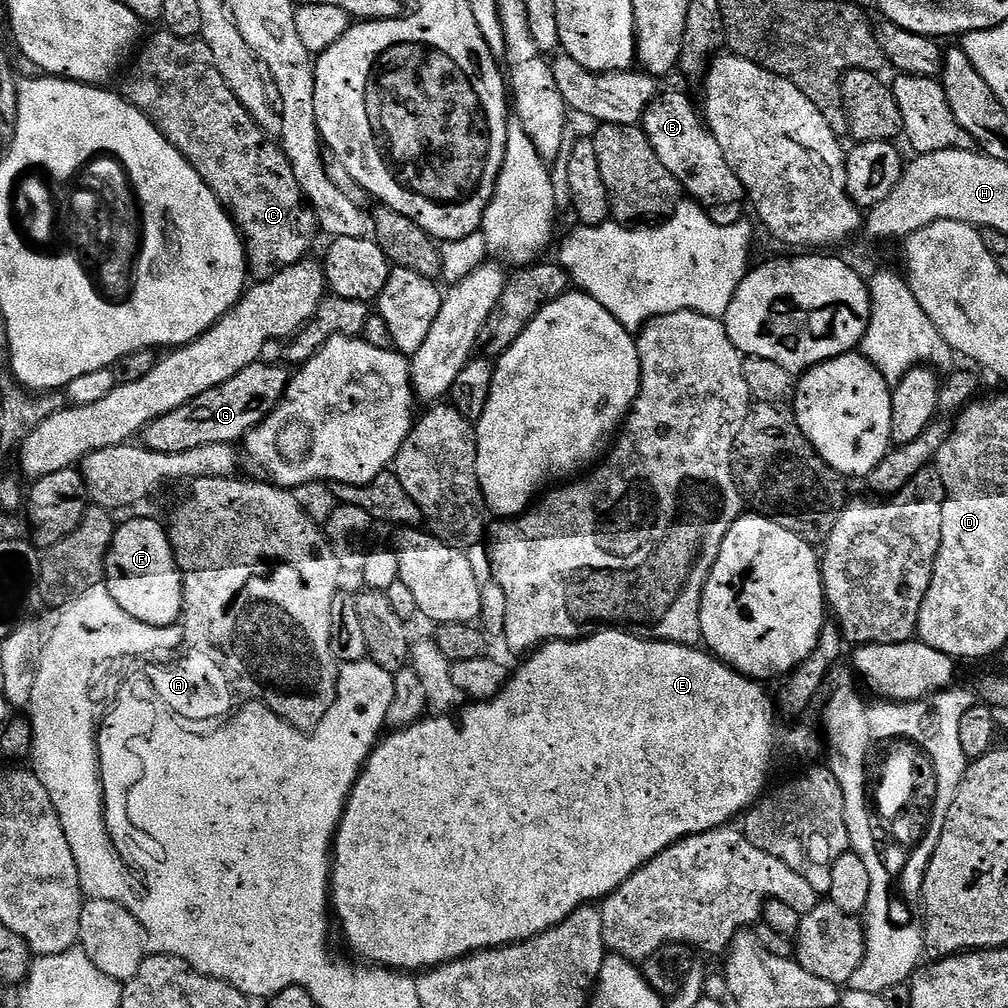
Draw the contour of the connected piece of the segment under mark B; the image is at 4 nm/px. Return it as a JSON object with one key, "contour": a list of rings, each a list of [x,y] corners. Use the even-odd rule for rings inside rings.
{"contour":[[[672,92],[653,99],[645,109],[642,129],[657,155],[658,162],[676,177],[681,189],[688,192],[693,201],[701,205],[736,204],[745,199],[742,182],[736,176],[736,170],[728,162],[722,146],[712,137],[712,131],[702,119],[701,113],[686,100],[682,93]]]}

